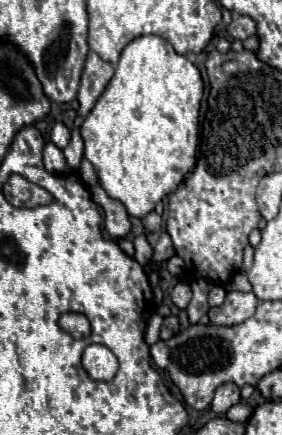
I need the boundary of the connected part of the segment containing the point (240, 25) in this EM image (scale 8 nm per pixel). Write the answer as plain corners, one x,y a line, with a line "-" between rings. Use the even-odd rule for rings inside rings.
234,16
232,24
228,26
228,34
236,40
246,40
256,34
256,22
250,16

